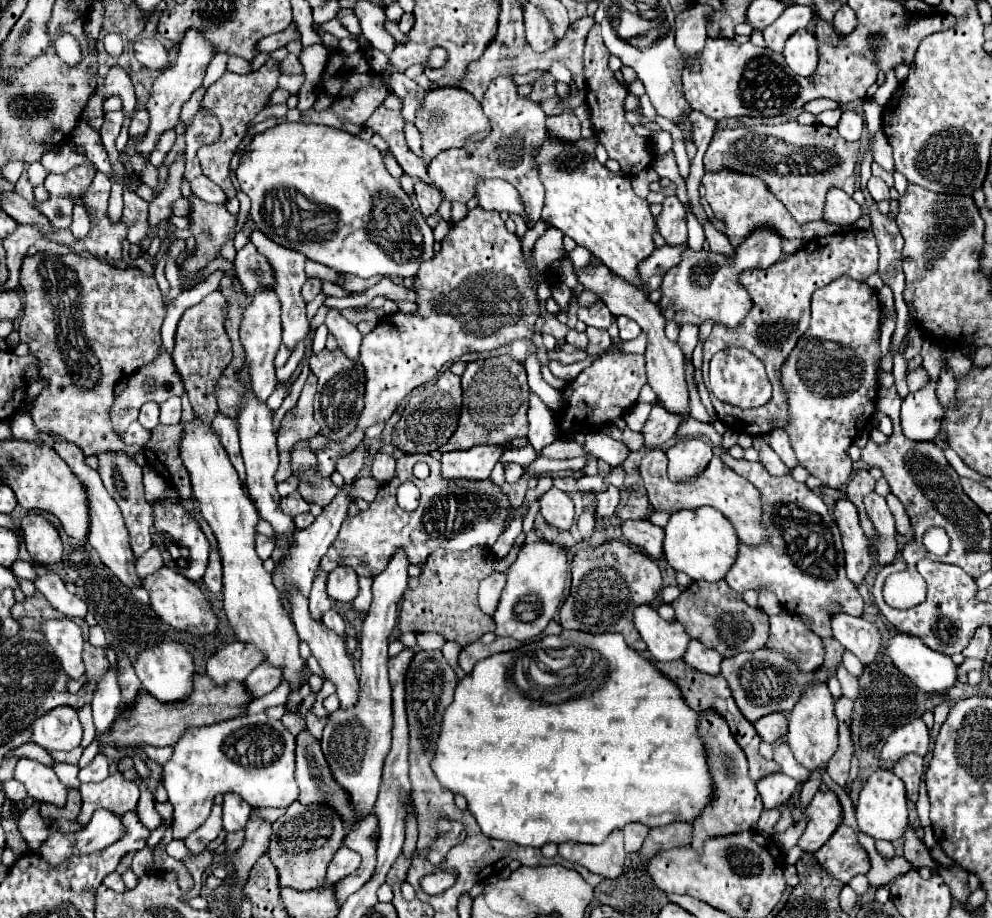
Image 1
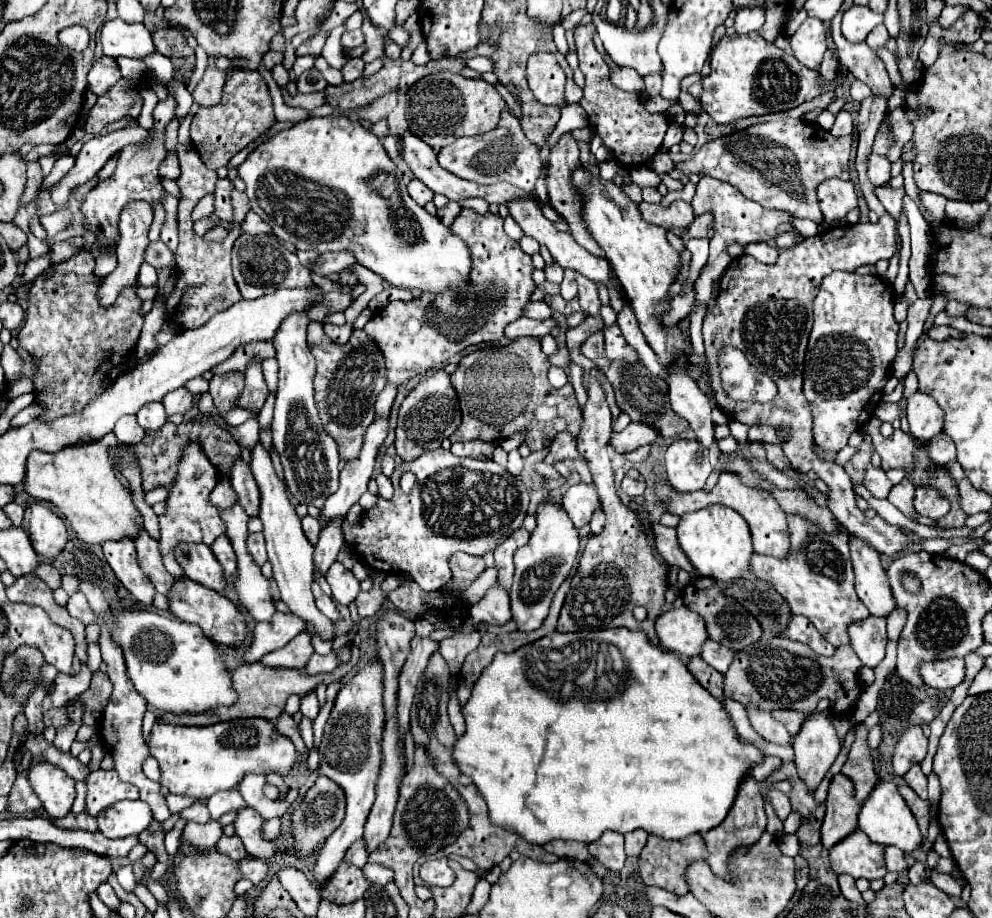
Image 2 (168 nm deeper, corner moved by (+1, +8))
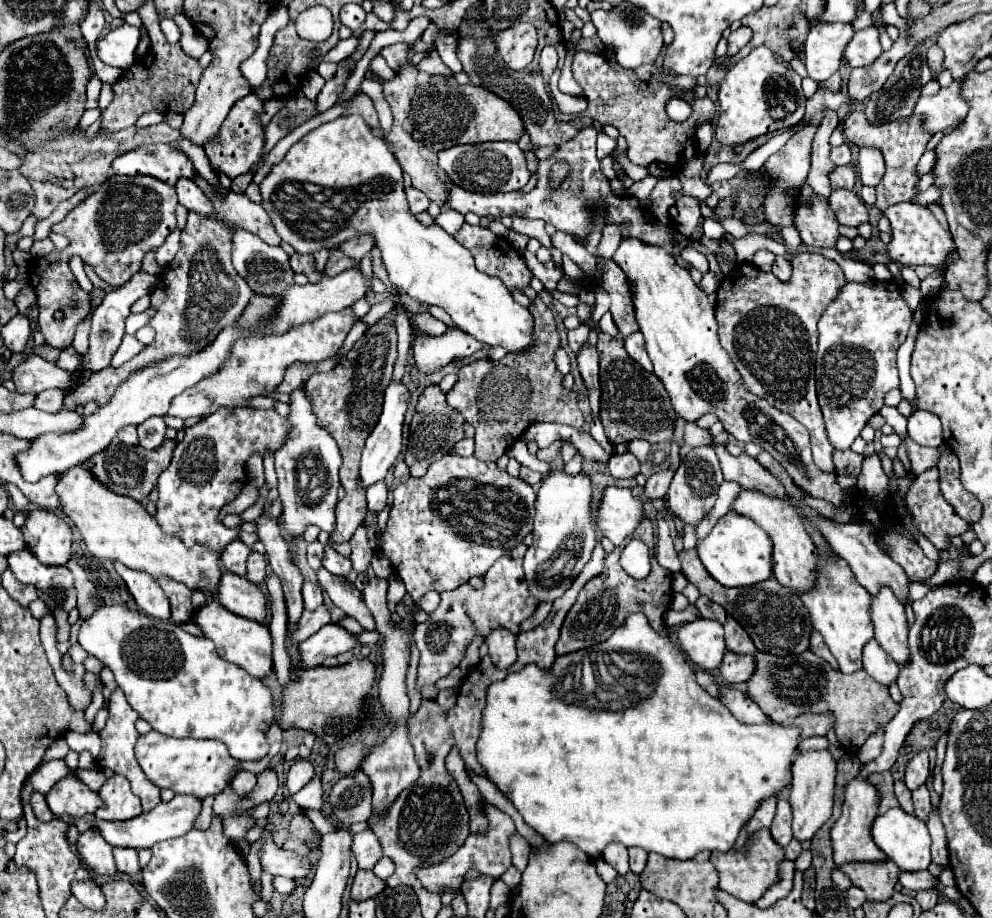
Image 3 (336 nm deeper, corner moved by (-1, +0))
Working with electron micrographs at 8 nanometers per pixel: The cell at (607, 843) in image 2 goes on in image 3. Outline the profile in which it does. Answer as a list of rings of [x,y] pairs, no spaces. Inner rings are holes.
[[[609,844],[603,850],[603,860],[611,864],[619,874],[627,874],[629,862],[627,862],[627,848],[623,844]]]

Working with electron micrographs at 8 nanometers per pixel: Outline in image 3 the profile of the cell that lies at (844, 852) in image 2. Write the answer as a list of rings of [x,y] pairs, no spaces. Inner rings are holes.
[[[851,862],[841,866],[851,882],[861,888],[871,902],[885,902],[893,896],[895,884],[899,882],[899,868],[891,862]]]

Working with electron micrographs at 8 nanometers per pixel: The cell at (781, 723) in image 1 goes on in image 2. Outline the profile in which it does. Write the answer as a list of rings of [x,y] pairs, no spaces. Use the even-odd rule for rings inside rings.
[[[777,710],[777,712],[773,712],[773,718],[777,720],[777,722],[781,722],[787,730],[789,730],[789,734],[791,736],[795,736],[797,734],[797,730],[801,728],[801,724],[803,724],[803,720],[807,718],[803,712],[793,712],[793,710]]]

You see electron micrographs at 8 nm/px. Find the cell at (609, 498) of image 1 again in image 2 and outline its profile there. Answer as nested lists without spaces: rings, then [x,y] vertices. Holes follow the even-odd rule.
[[[623,478],[621,482],[621,488],[627,496],[641,496],[645,492],[645,482],[639,482],[639,480],[631,480],[631,478]]]

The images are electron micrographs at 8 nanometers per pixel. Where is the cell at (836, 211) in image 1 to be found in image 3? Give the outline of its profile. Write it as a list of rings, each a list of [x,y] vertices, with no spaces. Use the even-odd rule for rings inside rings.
[[[833,190],[829,196],[829,206],[835,212],[837,220],[845,226],[857,228],[863,222],[869,222],[867,206],[851,190]]]

